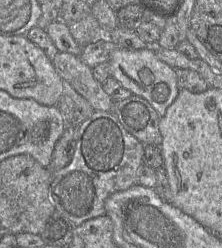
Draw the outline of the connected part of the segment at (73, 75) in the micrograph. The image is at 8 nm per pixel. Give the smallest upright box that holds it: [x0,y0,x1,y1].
[52,52,113,111]

